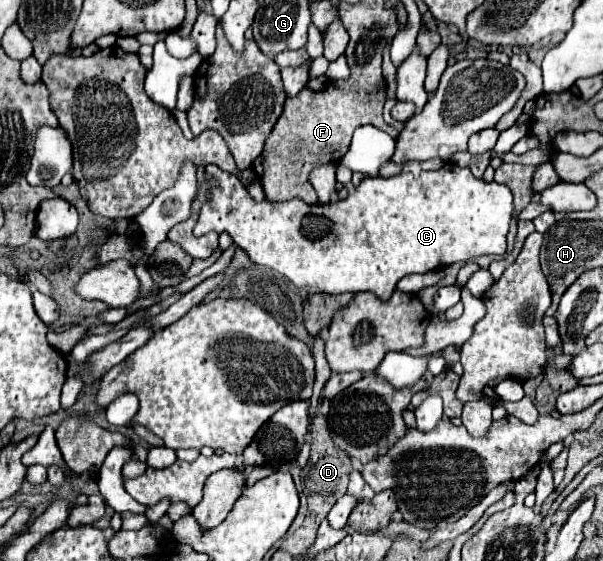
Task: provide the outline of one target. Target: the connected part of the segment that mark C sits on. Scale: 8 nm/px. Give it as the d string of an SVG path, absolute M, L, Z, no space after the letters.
M447 162L435 172L421 172L413 176L403 172L391 178L365 178L353 194L343 200L329 202L325 206L309 206L301 198L287 202L253 202L245 186L235 174L223 172L221 168L209 164L205 170L217 182L213 198L199 212L193 234L201 236L207 232L227 232L239 248L243 248L251 262L265 266L285 276L295 284L295 288L319 294L357 294L373 292L381 300L389 300L397 282L409 274L425 274L431 270L441 270L453 262L465 262L483 254L503 256L507 250L507 232L513 220L513 194L505 184L483 182L475 178L469 168L457 168L455 162Z

